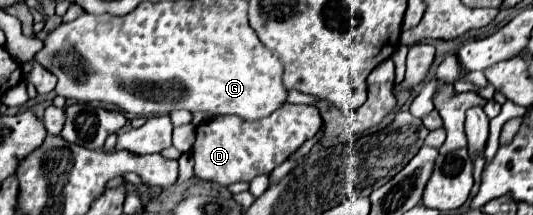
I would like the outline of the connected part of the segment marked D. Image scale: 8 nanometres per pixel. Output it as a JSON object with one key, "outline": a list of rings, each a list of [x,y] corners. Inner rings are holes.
{"outline":[[[283,104],[271,116],[261,120],[241,120],[237,116],[219,116],[213,122],[197,126],[197,140],[193,144],[195,176],[217,182],[221,186],[229,186],[233,182],[251,182],[259,174],[271,174],[273,168],[285,162],[293,152],[297,152],[305,140],[313,138],[319,132],[319,128],[321,128],[321,114],[315,106]]]}

